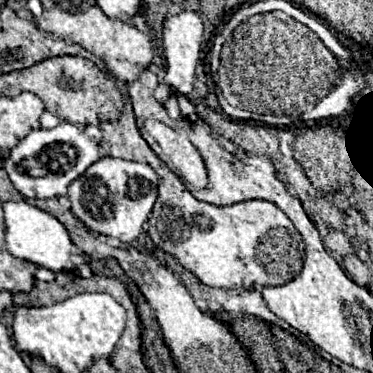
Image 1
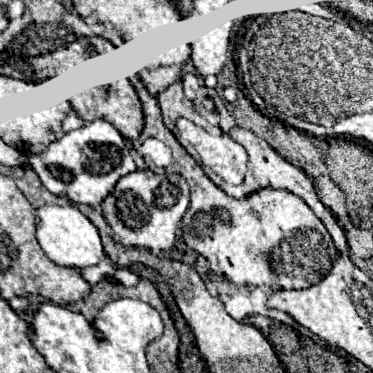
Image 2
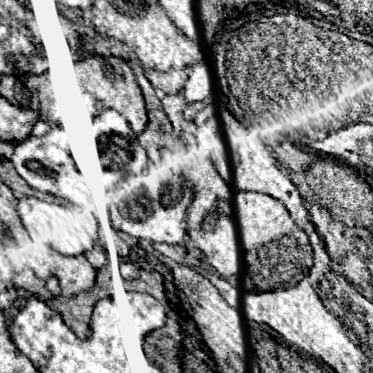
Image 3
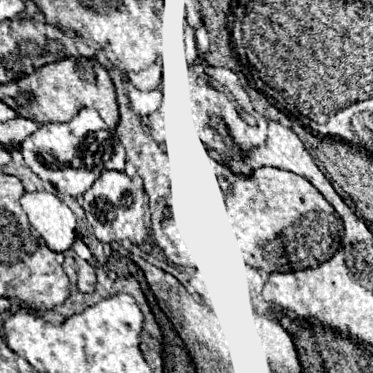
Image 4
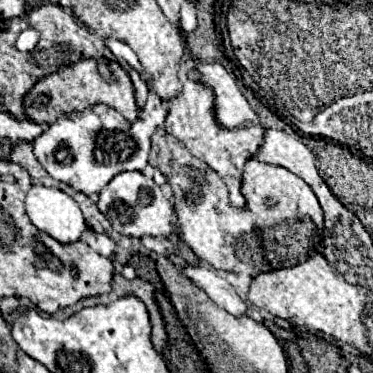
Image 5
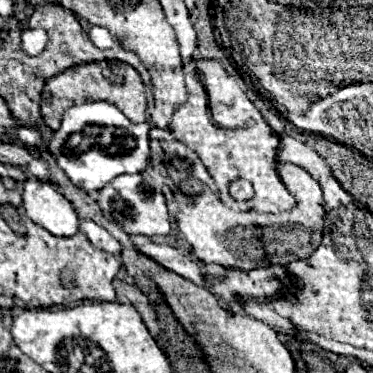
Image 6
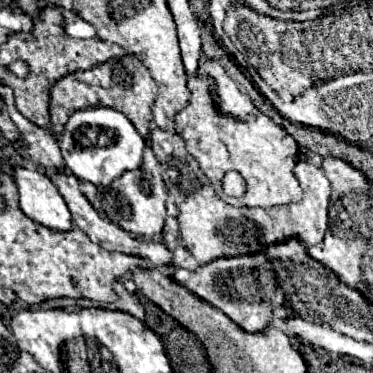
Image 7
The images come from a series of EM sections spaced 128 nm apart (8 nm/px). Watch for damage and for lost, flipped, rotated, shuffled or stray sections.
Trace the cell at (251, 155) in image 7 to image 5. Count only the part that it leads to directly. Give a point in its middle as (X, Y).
(192, 119)

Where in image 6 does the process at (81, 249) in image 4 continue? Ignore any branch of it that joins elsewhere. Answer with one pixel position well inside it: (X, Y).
(99, 237)

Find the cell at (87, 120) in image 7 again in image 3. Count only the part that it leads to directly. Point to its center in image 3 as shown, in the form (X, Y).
(69, 163)

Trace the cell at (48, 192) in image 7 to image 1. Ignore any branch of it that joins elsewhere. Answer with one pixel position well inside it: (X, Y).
(35, 235)

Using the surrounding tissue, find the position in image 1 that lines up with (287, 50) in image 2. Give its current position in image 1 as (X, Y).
(253, 44)

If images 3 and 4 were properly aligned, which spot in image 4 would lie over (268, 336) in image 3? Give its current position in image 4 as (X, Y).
(301, 319)

